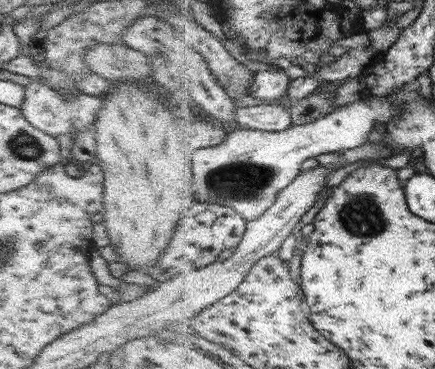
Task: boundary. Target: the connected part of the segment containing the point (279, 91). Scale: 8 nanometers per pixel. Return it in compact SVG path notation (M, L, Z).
M282 68L266 69L257 73L257 79L251 88L251 95L274 104L289 94L293 79Z

